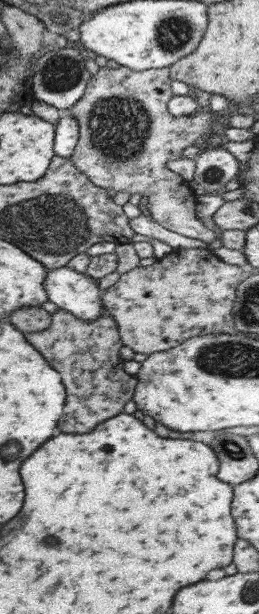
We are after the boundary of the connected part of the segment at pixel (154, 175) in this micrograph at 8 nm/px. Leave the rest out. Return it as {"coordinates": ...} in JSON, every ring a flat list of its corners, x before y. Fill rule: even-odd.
{"coordinates":[[100,67,98,71,94,75,88,76,88,79,84,81,85,89,83,90,82,96,70,107,68,108,68,112,73,116,73,119,77,122,78,125,78,140,76,146,74,147,73,153,69,156,69,159,72,161,72,164,82,173,88,177,88,180,95,184,96,186,103,188,104,190,114,190,114,192,128,192,128,194,139,194,140,196,146,196,146,200,148,202,147,208,149,210,149,214,151,215,151,219,156,221,160,226,166,228,170,232,181,234,182,236,187,236,188,238,193,238,194,240,201,240,204,244,206,244,205,248,209,248,209,244,212,241,216,241,214,237,214,233,209,229,206,229,200,221,194,215,194,206,196,206,196,195,194,193,190,193,188,191,187,182,180,177,180,175,176,174,174,171,168,170,166,168,166,162,170,162,170,160,176,160,176,158,181,156,181,152,183,148,187,146,192,146,198,138,202,136,207,136,211,134,214,129,216,129,219,125,218,122,215,122,215,112,220,112,220,108,218,110,213,110,212,106,212,97,208,98,208,105,206,109,200,110,200,112,193,112,188,116,172,116,168,114,166,110,166,105,168,99,173,95,171,93,169,77,169,69,160,68,160,69,146,69,143,71,133,71,130,68,126,67,118,67,118,68,110,68,110,67]]}

